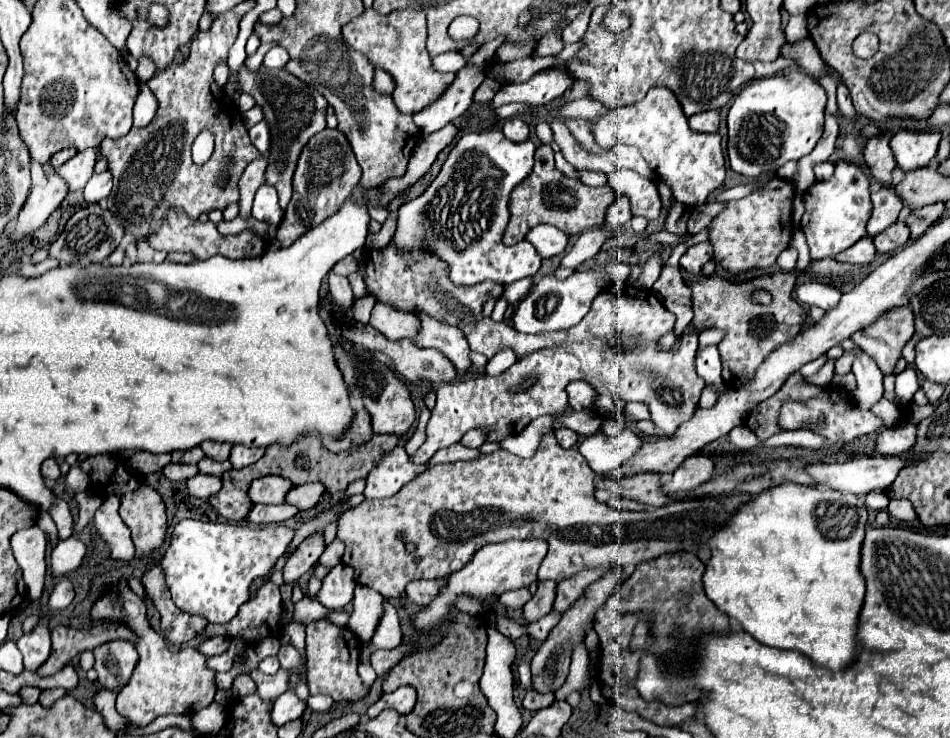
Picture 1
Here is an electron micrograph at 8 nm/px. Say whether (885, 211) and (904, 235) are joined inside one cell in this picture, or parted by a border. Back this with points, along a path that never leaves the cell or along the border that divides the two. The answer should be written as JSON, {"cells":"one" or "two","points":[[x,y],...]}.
{"cells":"two","points":[[873,238],[876,235],[878,235],[878,233],[885,231],[888,227],[890,227],[890,225],[893,225],[897,221]]}

